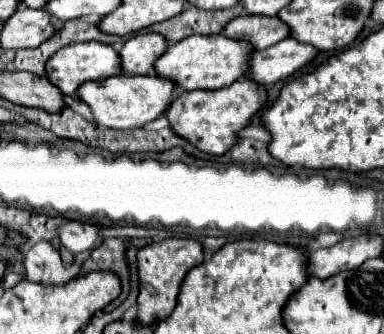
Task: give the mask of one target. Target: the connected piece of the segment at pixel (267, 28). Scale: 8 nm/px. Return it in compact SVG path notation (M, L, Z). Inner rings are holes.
M237 16L225 26L223 36L245 40L253 50L261 50L287 38L289 28L275 16Z

